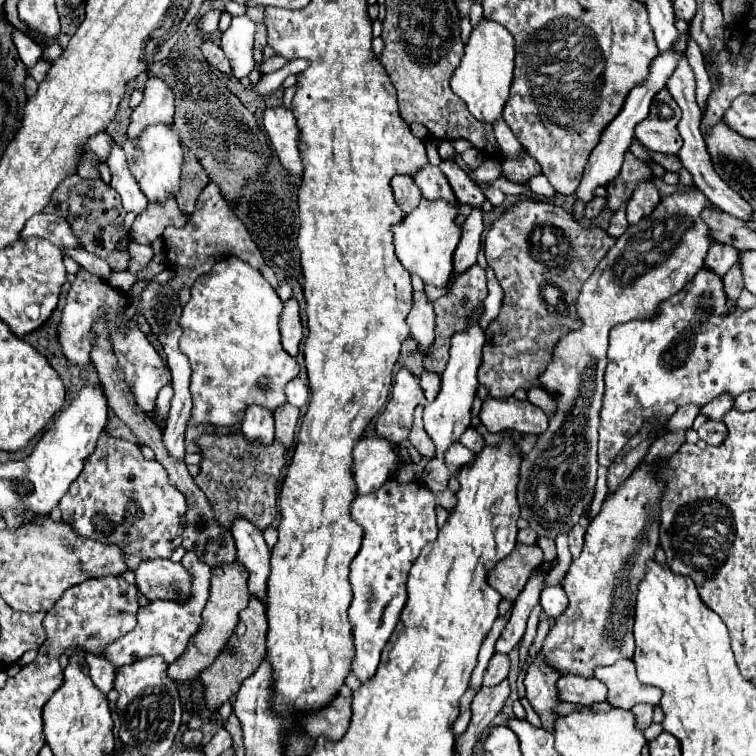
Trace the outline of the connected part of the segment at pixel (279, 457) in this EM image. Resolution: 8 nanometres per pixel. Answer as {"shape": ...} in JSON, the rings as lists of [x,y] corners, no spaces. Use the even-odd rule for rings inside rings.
{"shape":[[[243,434],[231,436],[201,436],[199,438],[203,462],[201,474],[195,484],[207,494],[213,504],[215,518],[221,526],[231,528],[237,516],[255,522],[257,528],[267,528],[277,514],[277,484],[281,482],[281,470],[287,464],[283,456],[283,446],[273,442],[271,446],[251,446],[245,442]],[[245,454],[251,454],[245,460]]]}

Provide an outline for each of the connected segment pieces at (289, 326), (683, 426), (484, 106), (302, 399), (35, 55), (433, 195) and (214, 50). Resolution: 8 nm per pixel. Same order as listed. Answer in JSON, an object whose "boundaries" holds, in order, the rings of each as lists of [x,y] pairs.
{"boundaries":[[[[291,296],[283,304],[283,312],[279,316],[279,328],[281,328],[281,344],[283,348],[291,354],[297,356],[299,352],[299,342],[303,338],[303,328],[301,328],[301,318],[299,318],[299,304],[295,296]]],[[[689,404],[689,406],[679,408],[679,410],[669,418],[667,430],[683,430],[683,432],[691,430],[693,420],[695,420],[697,414],[699,414],[699,406],[695,406],[695,404]]],[[[483,18],[477,28],[473,28],[471,38],[465,46],[465,56],[451,76],[451,90],[467,104],[469,112],[487,124],[503,118],[503,106],[507,104],[509,88],[513,82],[513,36],[501,24]]],[[[295,378],[287,384],[285,394],[287,394],[287,402],[297,408],[305,408],[309,402],[309,388],[299,378]]],[[[20,31],[13,32],[13,42],[16,45],[19,57],[25,66],[28,68],[34,67],[41,57],[41,48]]],[[[427,164],[417,174],[413,174],[413,178],[415,178],[417,186],[421,188],[425,200],[429,200],[429,202],[447,200],[447,202],[451,202],[451,206],[457,204],[457,198],[455,198],[451,186],[449,186],[445,174],[437,166]]],[[[203,40],[201,44],[201,52],[203,56],[207,58],[209,64],[213,64],[217,70],[221,70],[223,74],[231,74],[231,68],[229,68],[229,62],[221,50],[221,46],[217,46],[213,40]]]]}

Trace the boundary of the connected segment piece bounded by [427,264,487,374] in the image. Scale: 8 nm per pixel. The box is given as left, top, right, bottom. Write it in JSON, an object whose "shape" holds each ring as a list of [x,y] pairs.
{"shape":[[[475,264],[475,266],[471,266],[471,270],[465,270],[463,274],[459,274],[459,278],[455,278],[455,282],[453,282],[455,286],[451,286],[449,294],[445,294],[445,296],[441,296],[441,298],[437,298],[433,302],[433,308],[435,308],[435,326],[437,326],[435,328],[435,334],[437,334],[437,338],[435,338],[433,350],[429,352],[427,366],[431,370],[435,370],[437,374],[441,374],[445,370],[445,364],[449,360],[449,340],[451,340],[451,336],[455,332],[465,330],[467,318],[473,314],[475,308],[479,308],[479,304],[483,304],[483,300],[487,296],[485,282],[487,282],[485,270],[479,264]]]}

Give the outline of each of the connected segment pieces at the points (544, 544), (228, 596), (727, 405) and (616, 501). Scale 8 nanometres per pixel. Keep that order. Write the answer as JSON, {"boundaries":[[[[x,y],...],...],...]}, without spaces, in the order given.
{"boundaries":[[[[543,537],[537,540],[537,544],[543,550],[543,562],[551,561],[557,556],[556,545],[553,540]]],[[[235,562],[229,566],[217,566],[213,568],[213,578],[211,578],[211,596],[207,600],[207,606],[203,610],[203,624],[197,630],[197,634],[191,638],[187,644],[185,652],[167,668],[167,676],[175,682],[195,682],[199,674],[215,662],[215,658],[223,652],[223,646],[227,646],[237,622],[239,622],[239,612],[249,604],[249,590],[247,590],[247,570]]],[[[723,394],[723,396],[711,400],[709,404],[705,404],[701,408],[701,414],[707,416],[709,420],[721,420],[723,414],[727,414],[727,410],[731,410],[731,408],[733,408],[733,398],[727,396],[727,394]]],[[[639,464],[637,470],[607,496],[601,506],[601,512],[591,520],[585,532],[585,546],[577,560],[573,560],[567,570],[561,586],[567,592],[569,606],[567,610],[553,620],[553,626],[539,650],[549,666],[555,666],[559,674],[579,674],[583,678],[595,678],[595,666],[615,664],[619,658],[631,658],[635,650],[633,640],[633,610],[637,586],[645,574],[645,562],[653,558],[659,544],[659,498],[665,490],[665,484],[655,480],[657,466]]]]}

